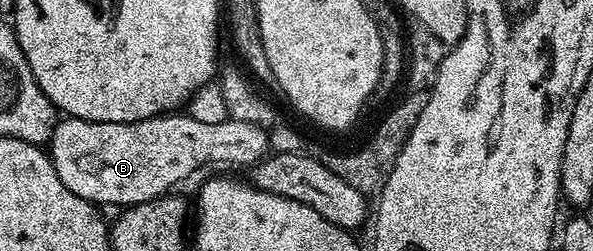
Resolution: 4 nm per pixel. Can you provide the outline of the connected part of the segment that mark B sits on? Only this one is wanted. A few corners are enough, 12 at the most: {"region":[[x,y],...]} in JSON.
{"region":[[187,113],[65,117],[47,154],[89,203],[134,207],[208,163],[252,168],[269,131]]}

